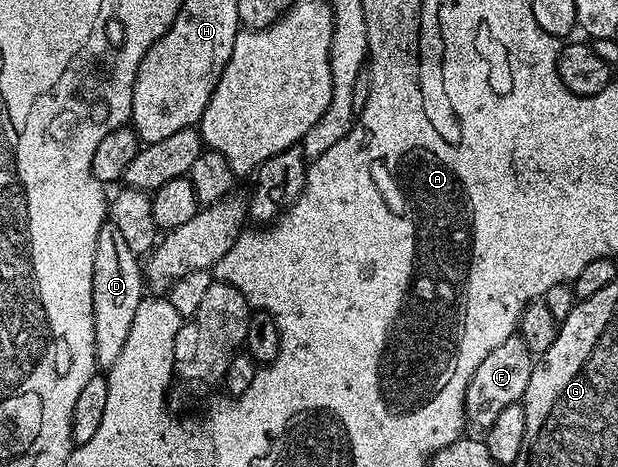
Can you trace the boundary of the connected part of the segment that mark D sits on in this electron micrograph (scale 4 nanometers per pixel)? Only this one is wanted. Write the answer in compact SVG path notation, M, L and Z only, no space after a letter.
M110 220L104 222L93 256L93 336L95 361L100 367L110 368L121 356L121 348L125 348L125 340L129 340L137 304L145 297L143 286L145 288L145 270L140 255L125 244L125 236L121 236L117 224Z

